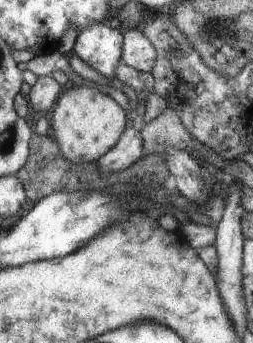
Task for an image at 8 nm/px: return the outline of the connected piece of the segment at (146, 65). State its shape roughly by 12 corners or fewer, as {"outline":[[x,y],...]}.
{"outline":[[140,28],[125,34],[121,63],[151,72],[157,50]]}

